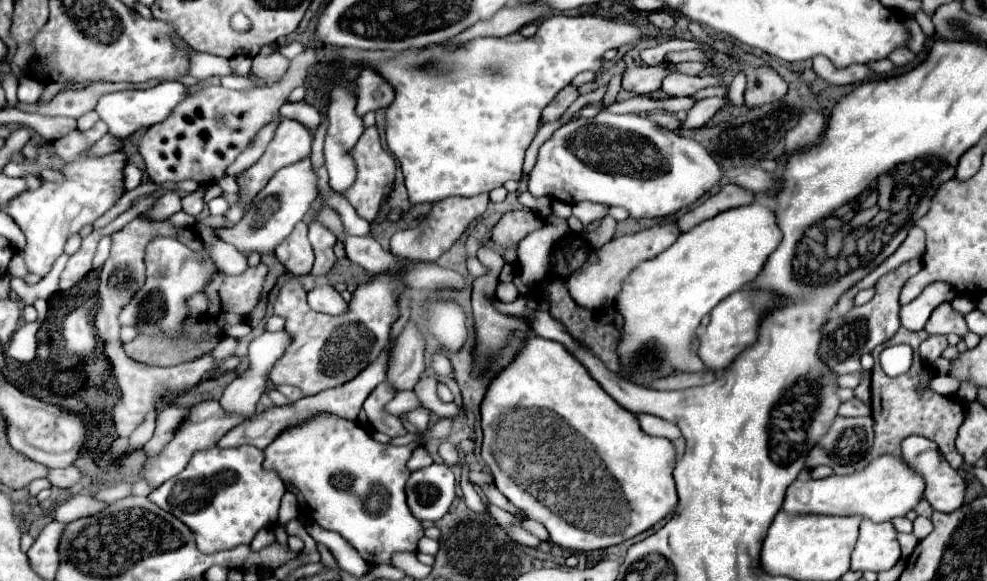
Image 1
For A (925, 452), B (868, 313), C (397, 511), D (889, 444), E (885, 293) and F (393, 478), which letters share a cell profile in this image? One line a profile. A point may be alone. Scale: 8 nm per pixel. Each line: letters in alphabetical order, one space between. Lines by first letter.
A
B E
C F
D

